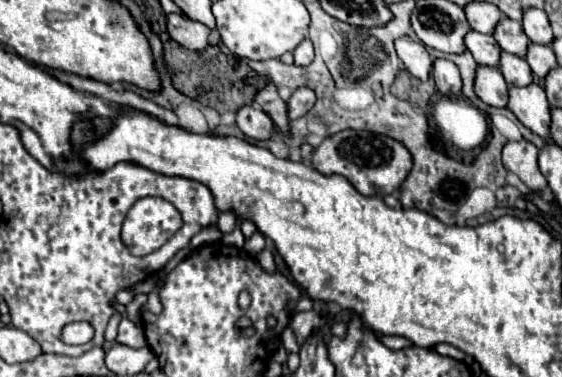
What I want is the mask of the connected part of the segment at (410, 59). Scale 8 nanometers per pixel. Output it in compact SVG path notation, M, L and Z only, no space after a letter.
M399 38L399 40L395 40L395 50L397 50L397 56L403 62L405 70L411 76L415 76L419 80L429 78L433 60L421 42L413 42L409 38Z

